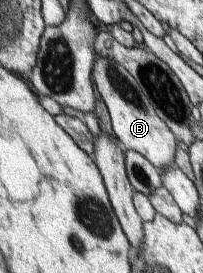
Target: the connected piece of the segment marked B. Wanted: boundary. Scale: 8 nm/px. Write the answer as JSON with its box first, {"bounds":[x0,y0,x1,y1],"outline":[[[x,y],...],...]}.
{"bounds":[91,56,179,174],"outline":[[[97,56],[93,64],[91,75],[97,95],[101,96],[104,104],[106,104],[113,130],[124,151],[133,150],[142,153],[142,156],[147,158],[159,170],[160,174],[167,166],[174,164],[176,147],[179,145],[177,138],[172,134],[171,128],[168,128],[168,125],[158,116],[157,107],[152,97],[141,87],[134,75],[115,60],[107,60],[107,58],[100,56]]]}

